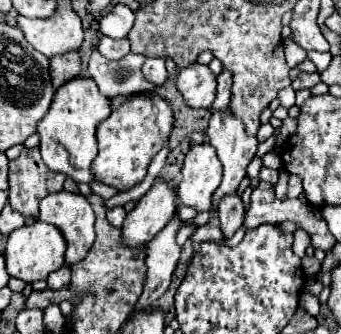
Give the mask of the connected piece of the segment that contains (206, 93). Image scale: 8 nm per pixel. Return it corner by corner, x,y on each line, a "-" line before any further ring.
203,64
181,68
175,78
179,92
191,108
211,108
217,94
217,76

